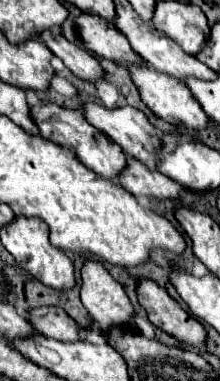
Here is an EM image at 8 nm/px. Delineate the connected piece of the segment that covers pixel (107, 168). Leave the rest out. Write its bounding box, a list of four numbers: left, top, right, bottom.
[31,101,125,179]

